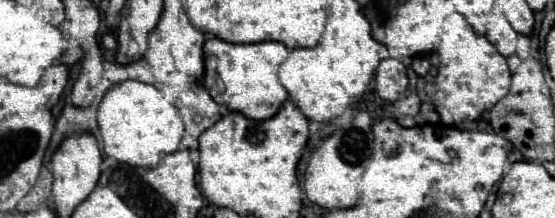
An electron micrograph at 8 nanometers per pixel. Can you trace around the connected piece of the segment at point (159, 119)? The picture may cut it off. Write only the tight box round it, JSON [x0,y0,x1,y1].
[99,82,185,168]

